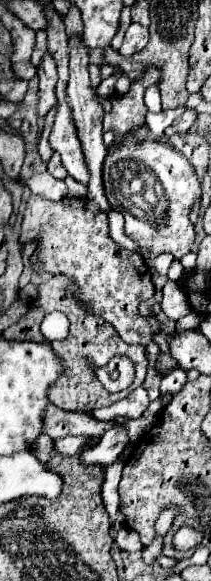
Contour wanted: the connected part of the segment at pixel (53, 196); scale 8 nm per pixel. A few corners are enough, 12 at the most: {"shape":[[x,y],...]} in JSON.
{"shape":[[47,171],[24,182],[32,194],[48,200],[66,196],[64,181]]}

